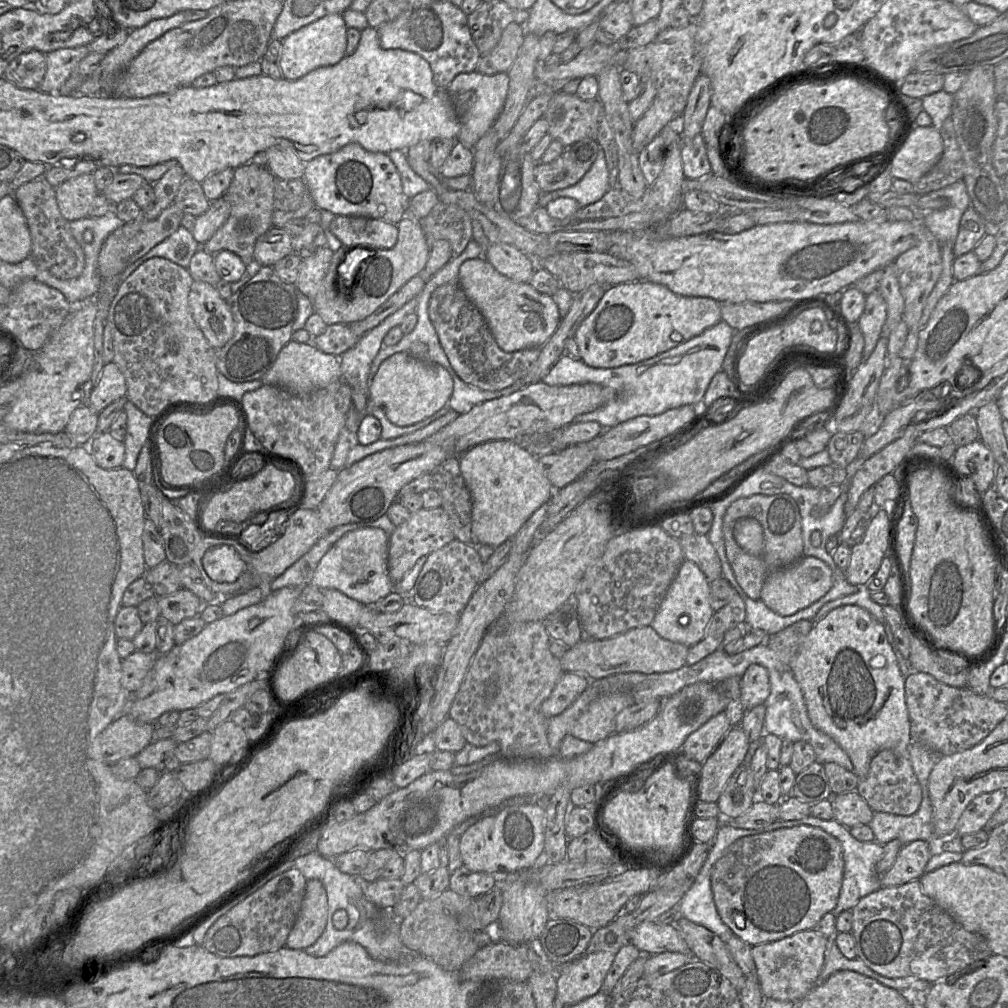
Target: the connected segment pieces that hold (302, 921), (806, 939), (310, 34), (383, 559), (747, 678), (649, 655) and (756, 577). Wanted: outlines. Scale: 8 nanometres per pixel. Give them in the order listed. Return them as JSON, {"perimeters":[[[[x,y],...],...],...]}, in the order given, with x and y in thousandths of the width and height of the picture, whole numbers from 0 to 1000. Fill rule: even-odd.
{"perimeters":[[[[314,872],[304,874],[303,887],[298,905],[285,930],[283,938],[288,941],[303,941],[319,928],[325,911],[324,887]]],[[[809,922],[793,924],[782,930],[746,938],[751,970],[759,990],[792,995],[813,974],[822,932]]],[[[339,14],[323,15],[287,34],[281,39],[278,67],[285,79],[296,79],[307,71],[321,65],[329,65],[343,56],[344,31]]],[[[362,523],[341,530],[319,553],[308,579],[317,584],[332,584],[364,602],[383,592],[391,585],[385,564],[386,531],[378,524]]],[[[745,659],[735,672],[734,689],[742,702],[761,697],[767,686],[765,671],[755,659]]],[[[644,621],[625,624],[603,634],[579,632],[571,640],[562,645],[555,654],[560,667],[580,667],[585,674],[598,674],[619,668],[659,668],[681,660],[684,642],[655,632]]],[[[750,490],[728,497],[717,514],[721,555],[742,591],[755,594],[765,605],[784,611],[821,588],[826,567],[817,557],[798,552],[796,515],[790,497],[782,490]]]]}

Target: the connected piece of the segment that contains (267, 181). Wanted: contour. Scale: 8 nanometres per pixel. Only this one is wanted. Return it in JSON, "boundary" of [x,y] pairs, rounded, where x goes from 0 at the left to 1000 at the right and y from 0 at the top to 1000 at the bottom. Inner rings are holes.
{"boundary":[[[247,161],[234,167],[230,181],[220,194],[228,202],[228,213],[213,232],[199,243],[199,246],[210,252],[220,248],[231,250],[246,266],[252,265],[254,263],[253,241],[260,232],[271,225],[270,212],[274,180],[275,177],[265,165]]]}

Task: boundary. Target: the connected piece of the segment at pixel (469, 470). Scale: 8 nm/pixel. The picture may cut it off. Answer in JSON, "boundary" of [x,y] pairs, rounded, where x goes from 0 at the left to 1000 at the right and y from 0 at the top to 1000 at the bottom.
{"boundary":[[[488,437],[476,439],[457,450],[455,454],[456,467],[468,497],[467,528],[474,540],[492,544],[508,534],[524,514],[549,491],[550,484],[538,469],[534,454],[509,437]]]}

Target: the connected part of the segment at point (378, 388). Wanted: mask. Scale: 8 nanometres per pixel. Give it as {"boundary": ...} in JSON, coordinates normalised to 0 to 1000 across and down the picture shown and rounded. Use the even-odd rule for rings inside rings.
{"boundary":[[[399,348],[377,361],[366,384],[366,396],[382,410],[388,420],[405,423],[437,407],[446,396],[449,383],[449,376],[439,363]]]}

